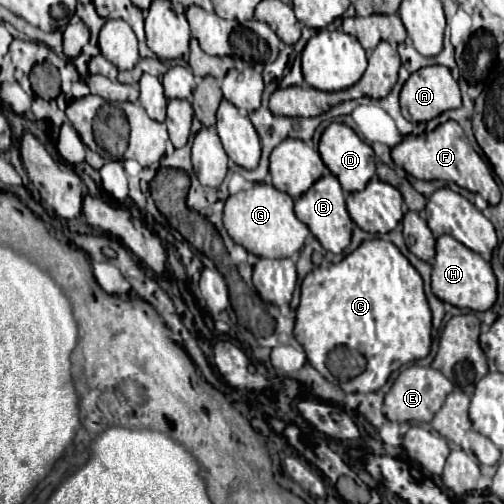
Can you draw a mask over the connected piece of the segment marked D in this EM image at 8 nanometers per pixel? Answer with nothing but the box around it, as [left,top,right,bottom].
[319,123,375,193]

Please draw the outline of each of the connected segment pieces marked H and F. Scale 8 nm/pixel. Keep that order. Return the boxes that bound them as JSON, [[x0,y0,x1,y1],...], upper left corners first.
[[431,235,497,311],[391,121,501,205]]

